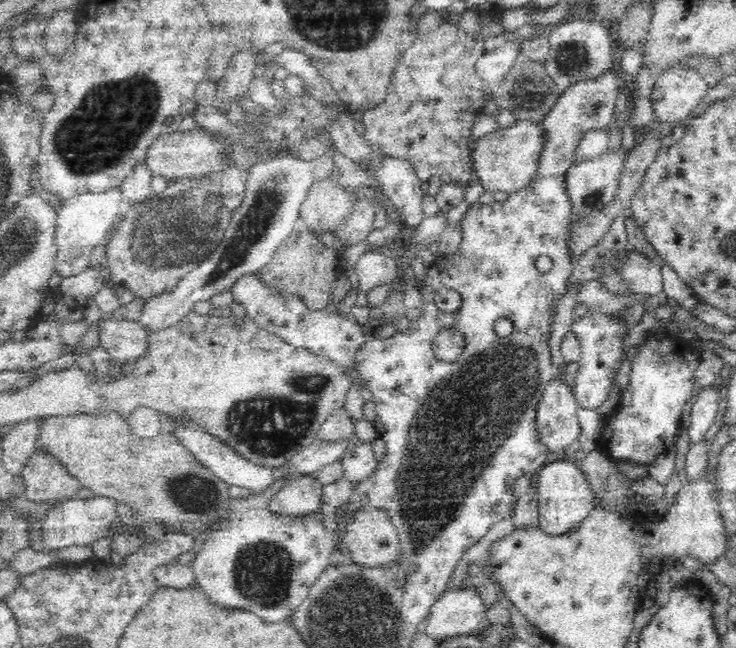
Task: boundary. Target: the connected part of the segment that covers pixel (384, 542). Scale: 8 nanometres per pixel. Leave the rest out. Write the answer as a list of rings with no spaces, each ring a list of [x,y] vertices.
[[[367,507],[351,511],[354,524],[341,533],[341,539],[351,551],[350,562],[364,567],[390,565],[399,556],[396,527],[382,509]]]

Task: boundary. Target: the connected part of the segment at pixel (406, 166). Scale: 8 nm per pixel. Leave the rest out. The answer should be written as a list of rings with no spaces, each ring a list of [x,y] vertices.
[[[389,157],[377,168],[376,175],[390,208],[401,215],[404,224],[416,228],[424,217],[422,198],[425,195],[414,167],[407,160]]]

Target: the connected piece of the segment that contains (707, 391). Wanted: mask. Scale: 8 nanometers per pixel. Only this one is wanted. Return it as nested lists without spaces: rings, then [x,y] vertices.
[[[718,383],[706,387],[698,394],[694,406],[692,406],[692,421],[688,428],[690,445],[696,445],[702,442],[704,434],[710,430],[710,426],[714,424],[716,416],[718,416],[718,398],[720,398],[720,389]]]

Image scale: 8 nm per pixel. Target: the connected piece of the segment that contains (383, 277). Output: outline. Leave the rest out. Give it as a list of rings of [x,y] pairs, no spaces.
[[[368,251],[355,265],[359,278],[358,290],[367,292],[376,286],[392,283],[402,269],[399,258],[385,256],[382,252]]]

